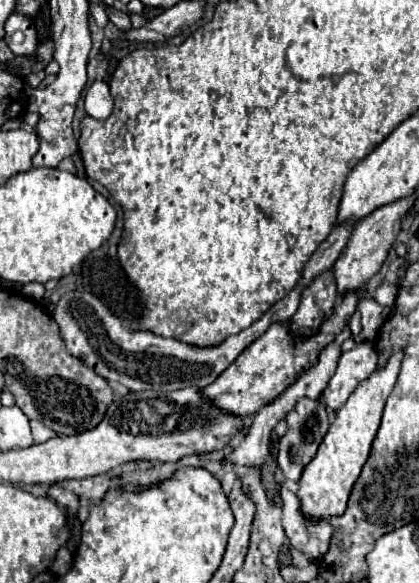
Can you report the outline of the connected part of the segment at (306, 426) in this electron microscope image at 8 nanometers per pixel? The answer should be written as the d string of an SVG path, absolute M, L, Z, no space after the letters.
M303 397L297 401L297 405L285 415L287 421L287 433L279 441L279 467L287 479L299 481L303 469L309 465L309 461L315 457L319 443L323 441L323 435L327 433L329 419L327 419L327 405L323 399L309 399Z

